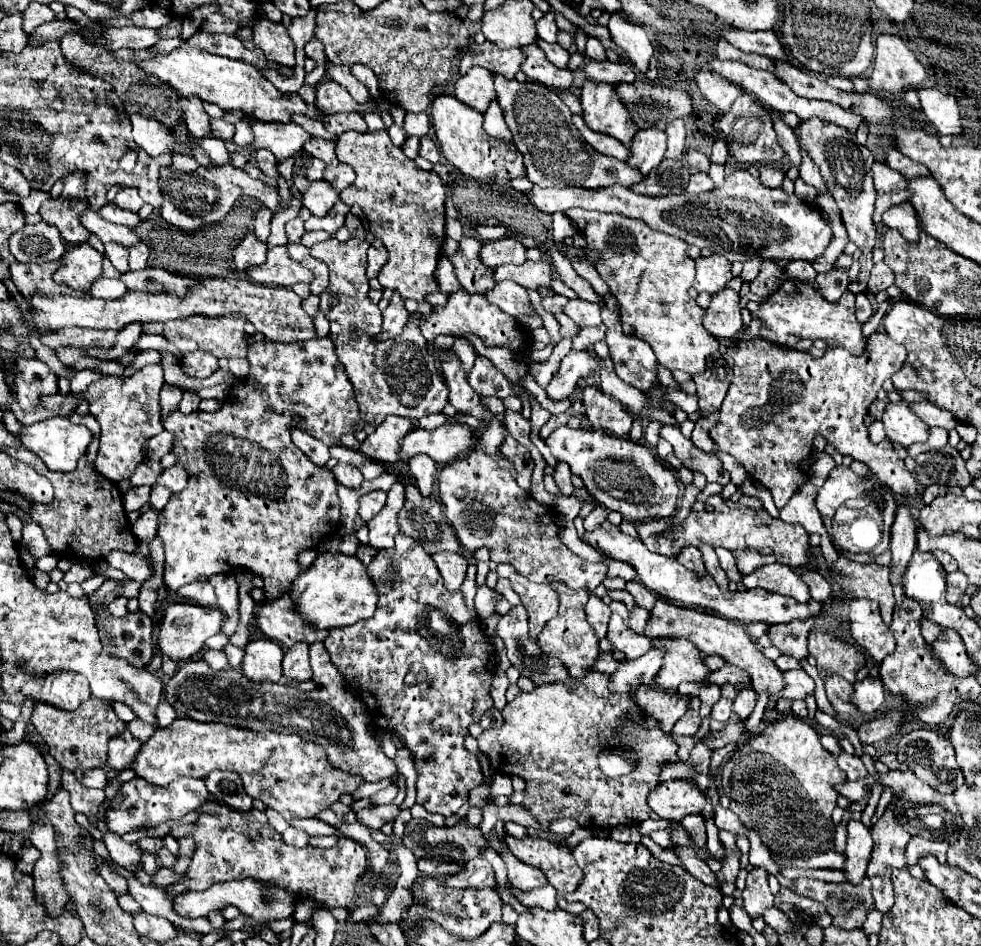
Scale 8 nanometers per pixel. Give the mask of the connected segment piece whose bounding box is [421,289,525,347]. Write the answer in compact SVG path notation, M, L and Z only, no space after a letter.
M459 289L457 293L449 295L449 301L445 307L435 307L431 315L425 315L425 321L421 325L423 337L433 343L437 335L477 335L483 339L487 347L523 347L525 345L525 331L519 331L517 321L503 313L497 305L491 305L481 293L469 293L465 289Z

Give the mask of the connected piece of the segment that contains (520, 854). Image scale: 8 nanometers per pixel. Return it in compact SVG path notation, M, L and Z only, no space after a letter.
M505 837L509 851L523 863L529 865L537 865L547 873L549 883L557 889L557 905L567 905L567 901L563 899L565 893L571 893L577 889L577 885L583 879L583 873L571 853L569 847L545 841L545 839L537 839L537 837Z

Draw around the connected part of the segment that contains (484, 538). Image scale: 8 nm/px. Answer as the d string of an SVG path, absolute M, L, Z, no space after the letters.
M447 357L441 365L445 383L449 387L449 403L463 413L479 417L487 423L479 437L475 451L465 459L455 459L445 465L439 473L439 499L445 507L445 517L455 529L455 535L465 551L477 551L487 547L491 551L491 561L511 563L519 573L529 577L529 581L543 583L547 577L567 583L571 589L595 591L595 587L605 579L605 563L589 563L575 555L561 541L561 527L555 523L553 509L539 505L529 491L521 489L517 483L515 465L501 455L499 447L505 439L505 427L489 411L479 405L479 395L469 387L467 375L455 357Z

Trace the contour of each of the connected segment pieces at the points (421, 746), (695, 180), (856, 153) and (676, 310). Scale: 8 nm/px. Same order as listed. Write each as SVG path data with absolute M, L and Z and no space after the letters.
M399 533L395 547L381 549L367 565L367 573L379 593L377 611L367 621L357 621L347 629L331 629L325 637L325 649L335 669L363 697L373 721L383 729L397 733L411 751L417 767L417 803L429 813L455 815L469 799L469 791L483 781L481 765L465 749L469 725L479 723L487 709L493 707L489 687L493 681L495 647L483 633L475 609L463 603L463 593L451 593L435 569L435 561L413 537Z
M693 173L687 187L685 187L685 191L689 195L701 195L701 193L707 193L711 189L715 189L715 183L707 173Z
M811 117L807 121L801 121L795 127L795 135L799 139L799 145L807 155L813 159L813 163L819 167L833 199L839 205L843 225L847 227L849 239L859 247L861 257L861 273L855 283L849 285L849 291L863 293L867 287L867 277L871 271L871 251L875 247L875 225L873 225L873 203L875 203L875 187L873 187L873 177L871 177L871 165L875 161L873 153L855 141L853 133L847 133L847 129L839 129L837 125L823 125L817 117Z
M569 209L567 215L577 225L577 229L587 239L587 249L599 249L603 261L595 265L601 279L609 285L611 295L617 297L621 305L621 325L627 335L637 335L645 343L655 349L657 361L667 369L681 369L689 375L701 373L705 369L705 357L719 351L719 339L713 337L703 327L703 315L705 309L701 309L695 299L689 297L689 289L695 281L695 261L687 255L689 243L681 241L679 237L653 231L649 225L643 225L643 221L635 221L623 215L611 215L611 213L595 213L585 209Z

